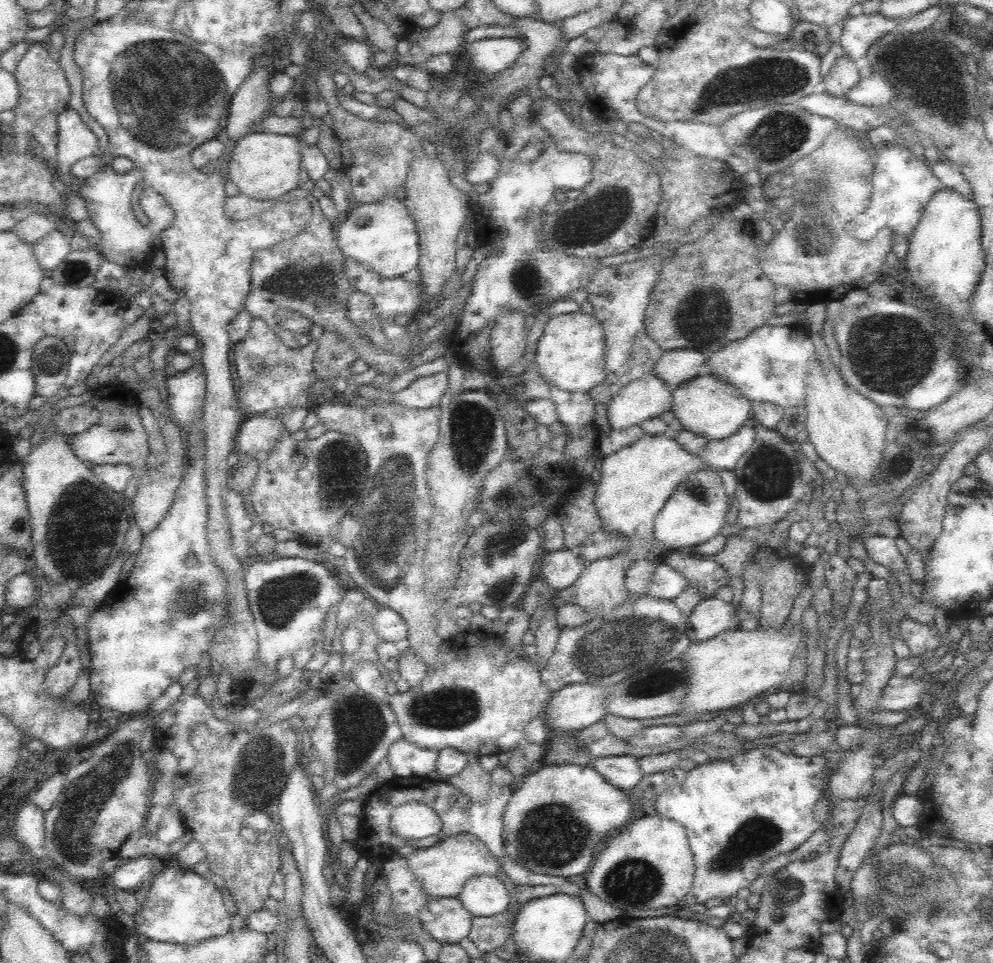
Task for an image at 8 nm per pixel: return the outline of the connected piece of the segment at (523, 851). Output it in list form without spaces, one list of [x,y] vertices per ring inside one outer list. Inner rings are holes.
[[[589,765],[541,766],[537,771],[528,772],[513,786],[511,797],[504,807],[502,840],[506,856],[536,875],[552,874],[568,878],[584,874],[592,864],[594,850],[606,840],[608,832],[613,834],[628,823],[626,818],[630,816],[630,800],[632,796],[626,796],[624,790],[608,784]]]

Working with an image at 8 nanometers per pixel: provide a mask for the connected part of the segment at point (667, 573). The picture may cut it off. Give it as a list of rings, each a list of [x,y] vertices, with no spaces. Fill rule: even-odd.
[[[658,562],[656,572],[652,576],[650,584],[648,584],[648,592],[646,594],[632,593],[632,596],[650,595],[659,599],[673,600],[680,592],[684,592],[688,586],[691,586],[691,584],[686,577],[676,572],[665,562]]]

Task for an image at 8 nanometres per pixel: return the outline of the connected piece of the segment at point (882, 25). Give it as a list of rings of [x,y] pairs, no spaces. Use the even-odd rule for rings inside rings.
[[[864,13],[858,16],[850,16],[845,20],[843,32],[838,39],[843,46],[844,54],[852,61],[858,61],[866,57],[866,52],[878,38],[886,36],[890,30],[899,30],[899,19],[880,16],[866,16]]]

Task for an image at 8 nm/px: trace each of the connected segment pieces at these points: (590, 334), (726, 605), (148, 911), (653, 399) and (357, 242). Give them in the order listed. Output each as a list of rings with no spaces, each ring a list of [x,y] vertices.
[[[576,311],[550,317],[539,338],[534,363],[548,383],[566,392],[589,392],[606,378],[604,327],[596,315]]]
[[[714,596],[703,598],[700,604],[692,610],[692,614],[687,616],[685,631],[688,638],[694,642],[700,642],[707,638],[715,637],[717,634],[723,633],[725,630],[738,629],[743,616],[738,615],[738,605]]]
[[[170,862],[170,864],[164,866],[161,872],[153,876],[151,882],[152,885],[146,900],[140,903],[140,907],[134,914],[134,922],[136,923],[134,931],[137,936],[157,942],[193,946],[203,941],[229,934],[233,916],[230,915],[224,905],[221,890],[216,888],[209,877],[193,872],[192,868],[180,865],[180,862]]]
[[[653,372],[630,382],[608,404],[608,421],[612,430],[642,425],[671,411],[673,392]]]
[[[384,198],[382,202],[353,205],[338,225],[336,238],[341,252],[368,270],[384,278],[398,278],[417,268],[419,236],[403,202]]]

